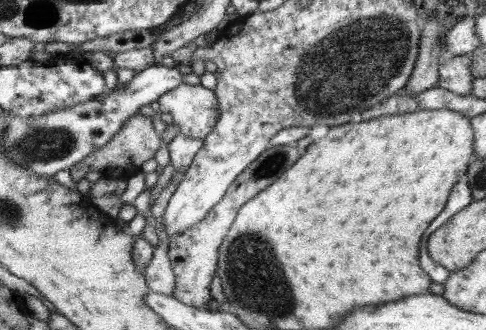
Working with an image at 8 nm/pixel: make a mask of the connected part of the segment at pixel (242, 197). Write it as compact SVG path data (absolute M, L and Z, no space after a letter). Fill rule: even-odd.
M295 145L270 146L254 162L251 162L246 170L229 186L222 200L210 209L210 212L198 224L171 236L168 256L171 260L176 281L173 297L184 304L194 308L206 309L210 296L210 283L217 270L219 248L227 237L238 209L246 204L251 198L260 194L272 182L290 168L301 157Z

